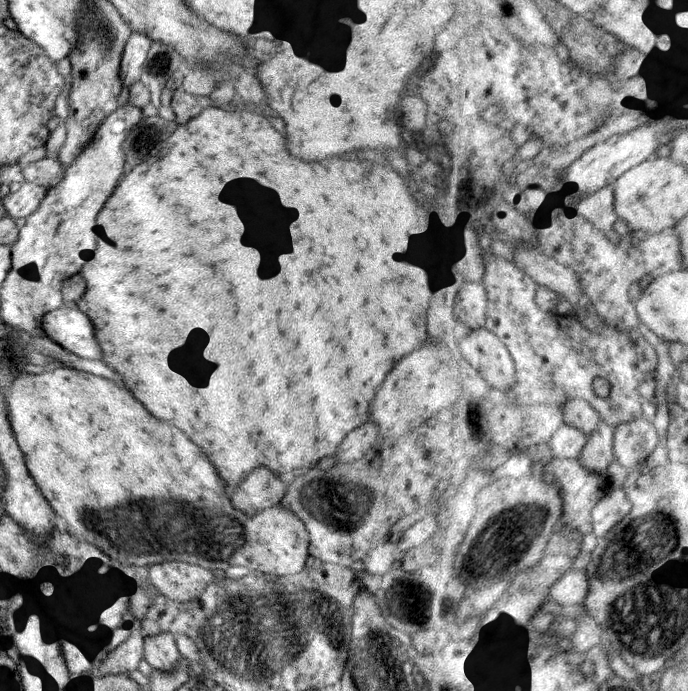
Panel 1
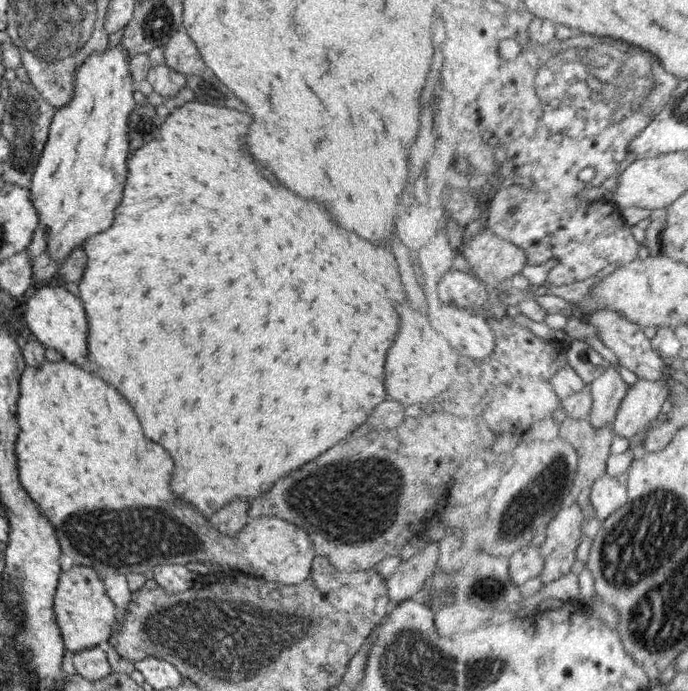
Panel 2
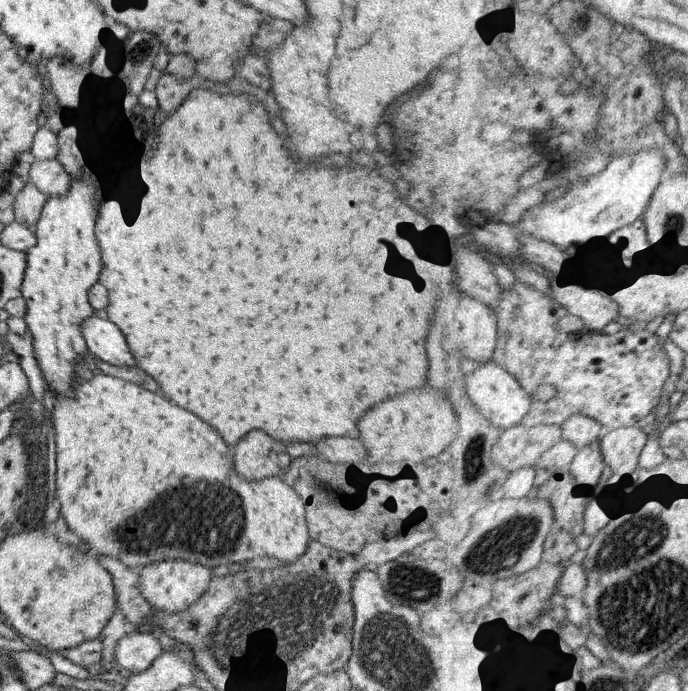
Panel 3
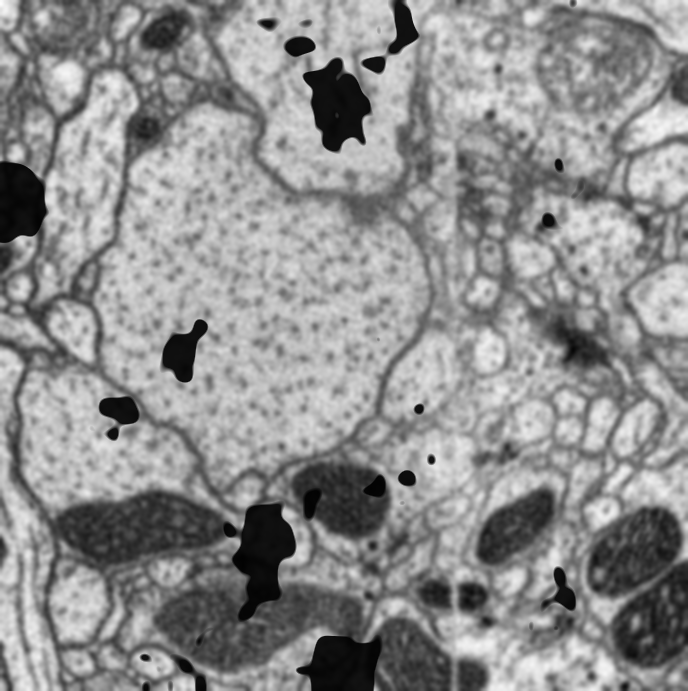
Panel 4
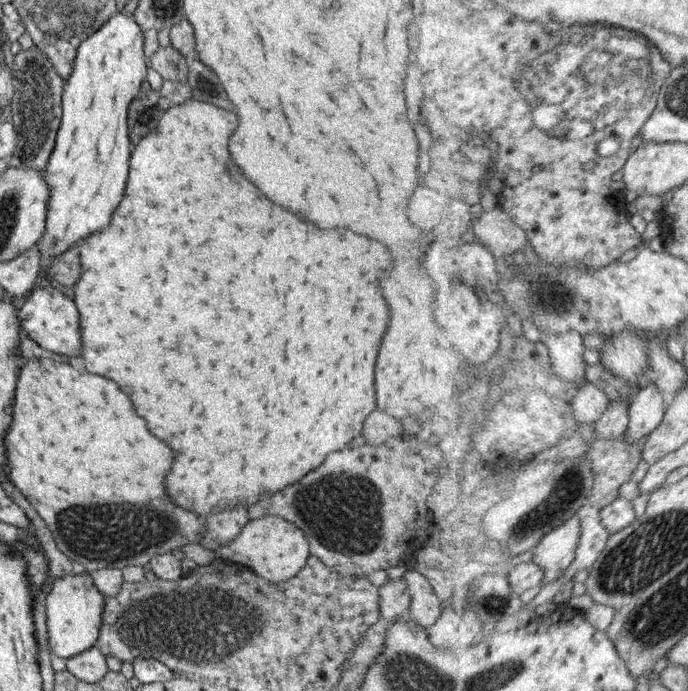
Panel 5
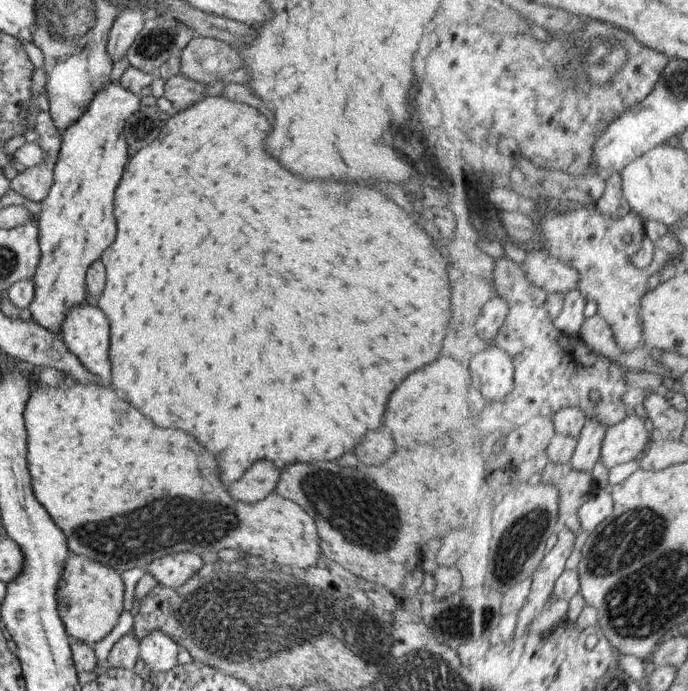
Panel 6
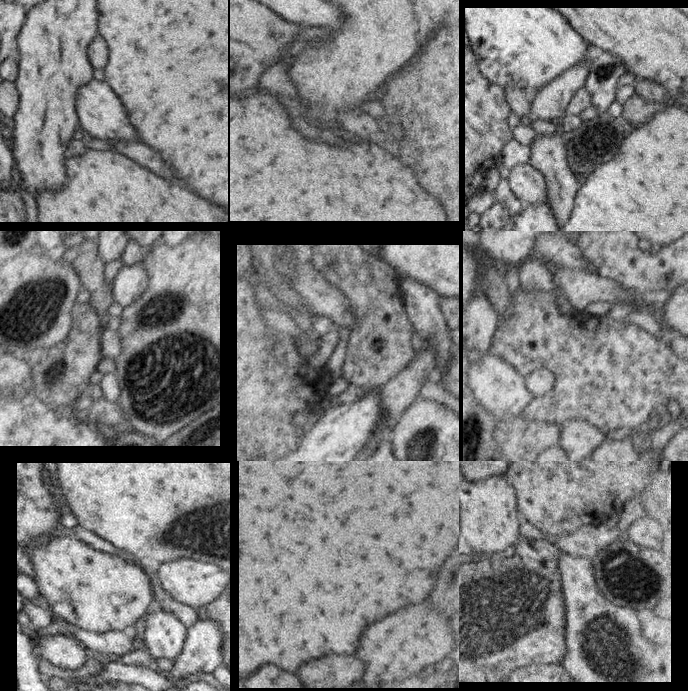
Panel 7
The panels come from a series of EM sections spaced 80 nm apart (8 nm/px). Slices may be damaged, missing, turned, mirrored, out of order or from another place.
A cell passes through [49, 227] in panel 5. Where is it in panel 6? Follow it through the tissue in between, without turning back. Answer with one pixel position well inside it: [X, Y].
[78, 222]

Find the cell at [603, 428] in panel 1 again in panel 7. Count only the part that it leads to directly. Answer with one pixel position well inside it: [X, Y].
[115, 239]

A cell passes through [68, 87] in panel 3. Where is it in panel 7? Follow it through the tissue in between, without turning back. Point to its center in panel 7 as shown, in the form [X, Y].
[548, 154]

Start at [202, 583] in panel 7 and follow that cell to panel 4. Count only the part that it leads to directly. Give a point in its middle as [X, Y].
[167, 573]

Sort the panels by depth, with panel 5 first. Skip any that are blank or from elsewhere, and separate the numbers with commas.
5, 2, 4, 6, 1, 3, 7

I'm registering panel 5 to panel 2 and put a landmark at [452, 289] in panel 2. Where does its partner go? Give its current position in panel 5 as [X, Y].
[467, 275]

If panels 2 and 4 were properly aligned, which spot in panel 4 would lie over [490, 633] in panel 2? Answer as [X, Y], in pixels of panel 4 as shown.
[483, 637]

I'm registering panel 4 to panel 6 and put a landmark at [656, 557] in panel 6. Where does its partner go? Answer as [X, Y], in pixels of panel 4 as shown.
[663, 576]

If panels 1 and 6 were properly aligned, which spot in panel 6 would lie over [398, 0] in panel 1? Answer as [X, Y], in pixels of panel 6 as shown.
[385, 17]

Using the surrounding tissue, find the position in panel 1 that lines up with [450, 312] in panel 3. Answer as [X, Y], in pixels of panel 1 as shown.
[450, 298]

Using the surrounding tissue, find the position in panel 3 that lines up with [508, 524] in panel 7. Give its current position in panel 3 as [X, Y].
[296, 529]

